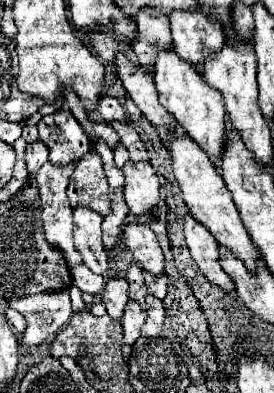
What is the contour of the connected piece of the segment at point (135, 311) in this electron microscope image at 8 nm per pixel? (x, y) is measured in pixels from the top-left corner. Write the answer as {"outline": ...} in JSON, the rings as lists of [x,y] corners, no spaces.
{"outline":[[[129,301],[127,307],[125,307],[125,315],[121,319],[121,325],[123,325],[123,347],[133,347],[133,343],[141,335],[141,327],[143,327],[145,319],[147,319],[145,311],[137,303]]]}

